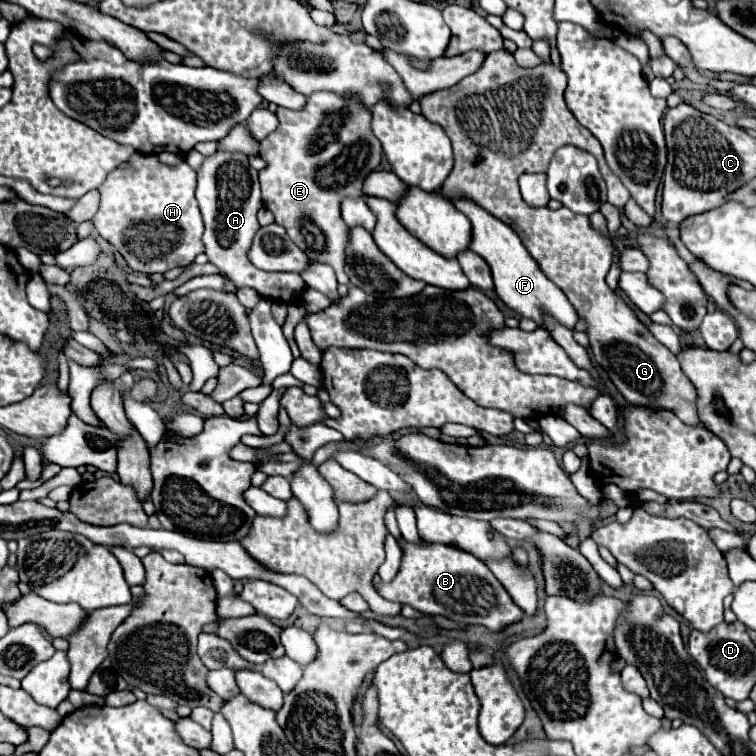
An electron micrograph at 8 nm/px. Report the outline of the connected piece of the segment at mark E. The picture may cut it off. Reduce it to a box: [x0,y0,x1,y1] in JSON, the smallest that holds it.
[260,91,382,285]

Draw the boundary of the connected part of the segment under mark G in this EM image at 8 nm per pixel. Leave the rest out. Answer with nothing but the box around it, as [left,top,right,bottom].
[420,49,700,425]

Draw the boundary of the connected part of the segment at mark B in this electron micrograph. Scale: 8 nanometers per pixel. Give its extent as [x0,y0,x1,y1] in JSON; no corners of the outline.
[374,539,522,631]

